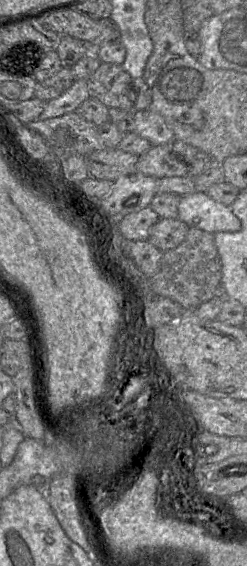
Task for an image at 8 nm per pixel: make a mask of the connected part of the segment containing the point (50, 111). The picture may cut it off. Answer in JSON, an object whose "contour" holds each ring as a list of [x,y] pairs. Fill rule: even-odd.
{"contour":[[[86,79],[74,80],[72,85],[60,96],[47,101],[38,120],[60,117],[76,112],[80,105],[90,97]]]}

